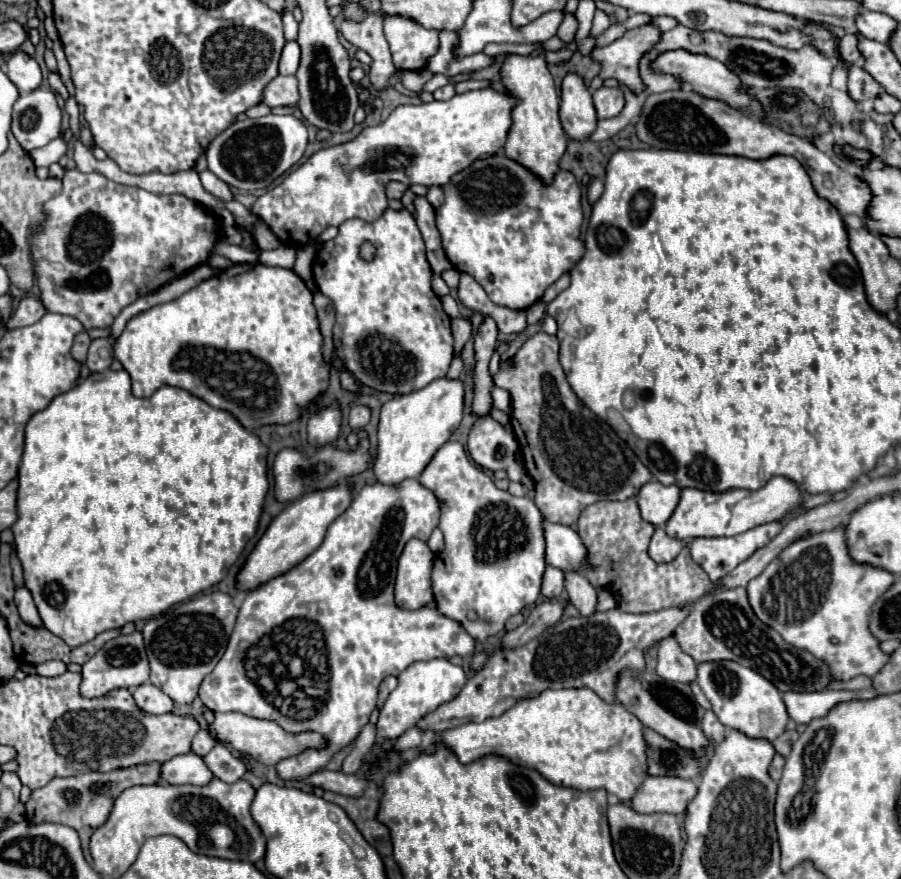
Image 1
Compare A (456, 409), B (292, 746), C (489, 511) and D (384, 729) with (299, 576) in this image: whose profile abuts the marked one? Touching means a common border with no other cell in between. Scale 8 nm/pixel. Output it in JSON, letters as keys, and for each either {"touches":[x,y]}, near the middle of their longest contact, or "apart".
{"A":{"touches":[396,483]},"B":{"touches":[283,729]},"C":{"touches":[457,622]},"D":{"touches":[423,661]}}

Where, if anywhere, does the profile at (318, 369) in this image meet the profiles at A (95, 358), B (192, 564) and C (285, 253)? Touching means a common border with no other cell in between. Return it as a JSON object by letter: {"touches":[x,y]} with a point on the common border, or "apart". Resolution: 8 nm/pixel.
{"A":{"touches":[112,350]},"B":{"touches":[191,395]},"C":{"touches":[272,265]}}

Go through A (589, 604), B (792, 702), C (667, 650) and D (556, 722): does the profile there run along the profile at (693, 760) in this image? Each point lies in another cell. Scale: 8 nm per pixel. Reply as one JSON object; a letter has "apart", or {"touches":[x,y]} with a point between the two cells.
{"A":"apart","B":"apart","C":"apart","D":{"touches":[646,751]}}

